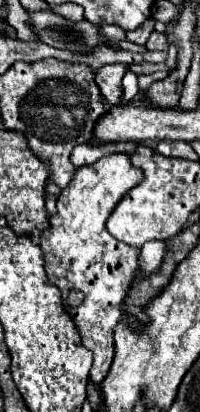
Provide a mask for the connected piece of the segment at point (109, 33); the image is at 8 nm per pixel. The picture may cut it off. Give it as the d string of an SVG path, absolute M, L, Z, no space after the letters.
M102 26L100 30L102 30L102 36L112 42L119 42L126 38L126 36L124 36L124 30L118 28L118 26Z

